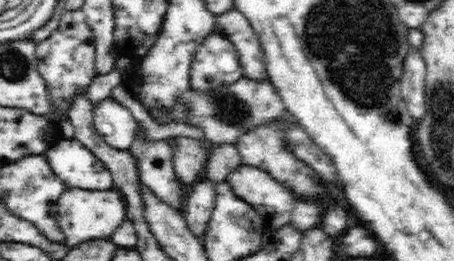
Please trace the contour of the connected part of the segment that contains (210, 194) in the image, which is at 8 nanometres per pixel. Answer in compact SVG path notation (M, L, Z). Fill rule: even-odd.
M196 181L196 186L192 190L192 194L188 196L188 202L184 206L184 218L186 219L188 228L194 236L199 239L204 237L204 232L208 228L208 220L212 216L216 200L216 182Z

